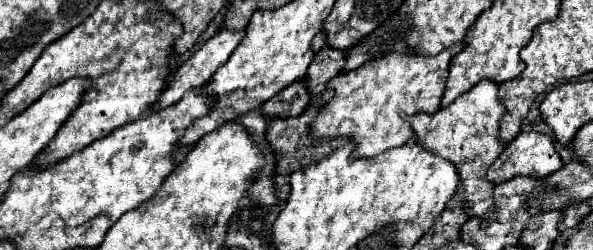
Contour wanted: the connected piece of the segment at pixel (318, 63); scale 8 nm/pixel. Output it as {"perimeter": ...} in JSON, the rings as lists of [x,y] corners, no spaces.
{"perimeter":[[[323,47],[315,53],[309,71],[305,75],[307,85],[311,89],[311,95],[317,97],[319,93],[331,93],[327,87],[323,87],[329,79],[333,79],[337,73],[341,73],[341,69],[345,67],[345,51],[341,49],[333,49],[333,47]]]}

